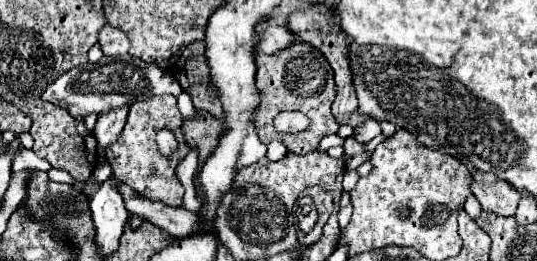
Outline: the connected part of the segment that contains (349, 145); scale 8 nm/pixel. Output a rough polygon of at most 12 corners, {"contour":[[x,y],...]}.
{"contour":[[380,134],[367,144],[359,144],[353,136],[345,140],[345,156],[353,158],[361,150],[373,150],[386,138]]}

